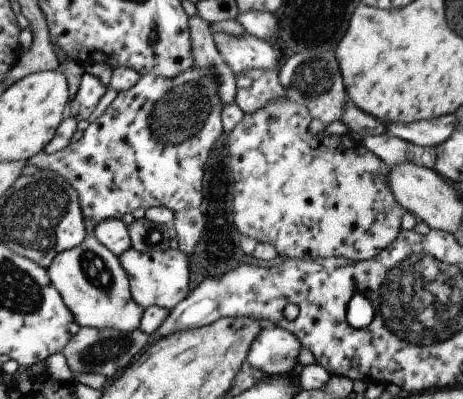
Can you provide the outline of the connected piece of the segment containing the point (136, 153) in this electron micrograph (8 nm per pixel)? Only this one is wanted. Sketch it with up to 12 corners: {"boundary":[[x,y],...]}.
{"boundary":[[212,71],[146,73],[30,157],[82,219],[199,208]]}

